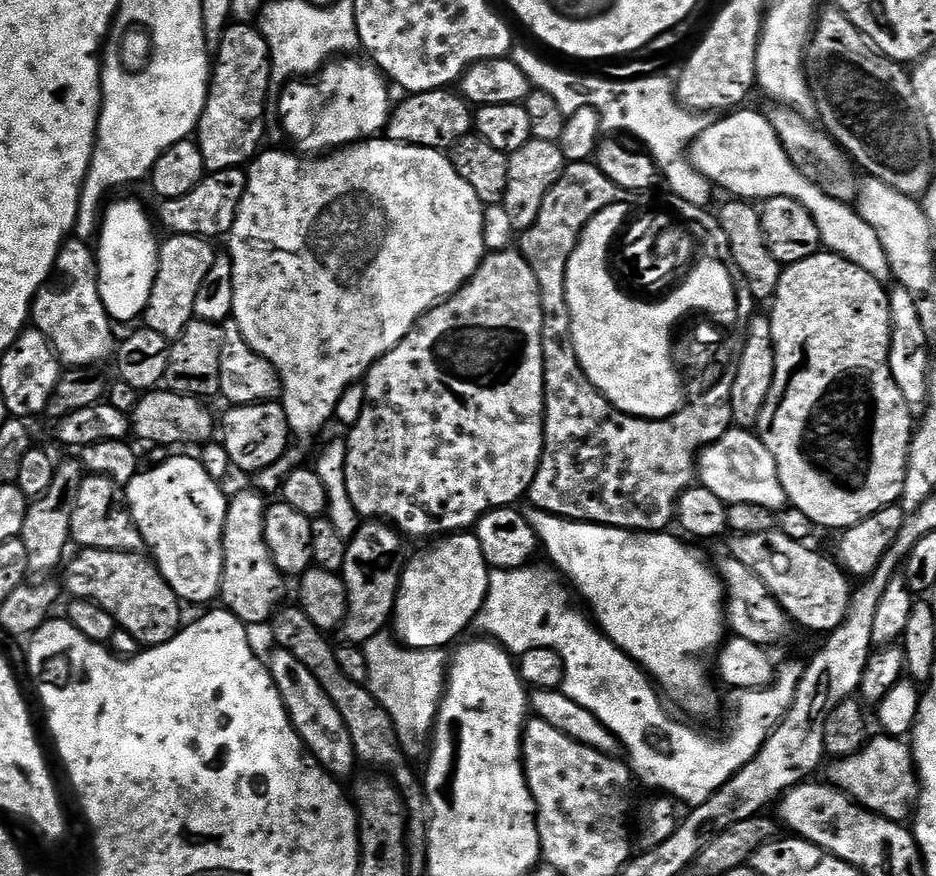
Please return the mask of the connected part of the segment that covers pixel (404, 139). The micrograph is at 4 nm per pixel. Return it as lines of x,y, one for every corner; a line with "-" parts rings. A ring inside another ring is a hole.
439,88
433,92
411,93
393,107
385,137
399,144
450,150
474,128
474,108
459,91

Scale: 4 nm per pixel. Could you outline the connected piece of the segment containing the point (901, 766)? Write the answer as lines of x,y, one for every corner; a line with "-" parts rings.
873,735
857,752
833,759
832,765
827,765
827,779
833,788
844,792
866,810
885,816
888,820
904,822
913,815
916,802
920,799
916,762
912,759
911,747
903,739
879,735

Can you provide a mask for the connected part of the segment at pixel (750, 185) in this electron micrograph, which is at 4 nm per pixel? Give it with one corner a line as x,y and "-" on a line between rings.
729,111
705,127
704,133
693,141
686,153
692,165
717,189
725,188
729,197
745,202
763,202
770,198
794,198
794,202
802,202
802,206
810,210
810,218
814,218
814,226
818,226
821,245
827,251
862,266
866,274
874,274
874,278
882,282
891,281
892,268
886,250
882,250
882,242
878,242
878,234
874,234
874,226
863,220
851,203
827,196
790,162
763,111
744,111

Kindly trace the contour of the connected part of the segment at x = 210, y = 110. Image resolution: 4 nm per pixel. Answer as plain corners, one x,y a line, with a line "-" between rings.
229,23
222,42
214,49
214,60
215,56
216,65
210,68
206,106
200,127
194,133
209,173
227,168
244,168
261,151
268,87
274,84
268,43
259,27
251,23

